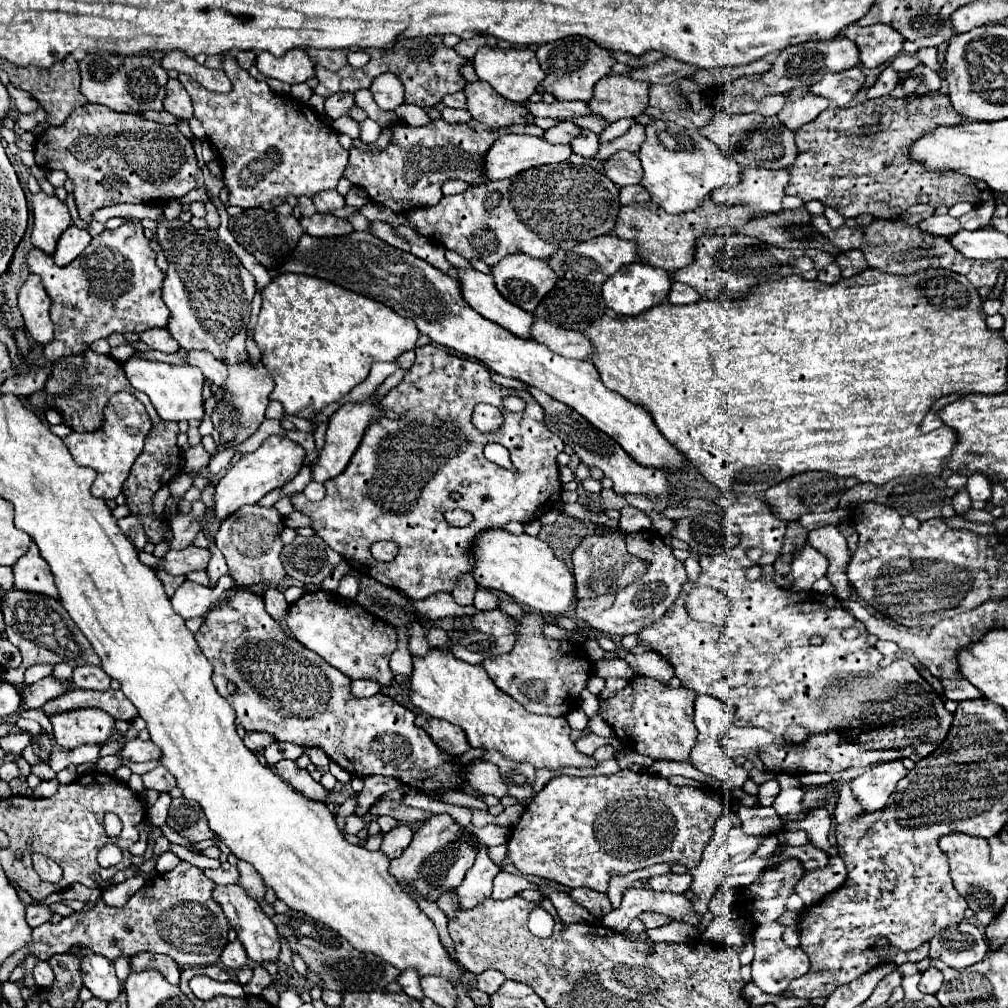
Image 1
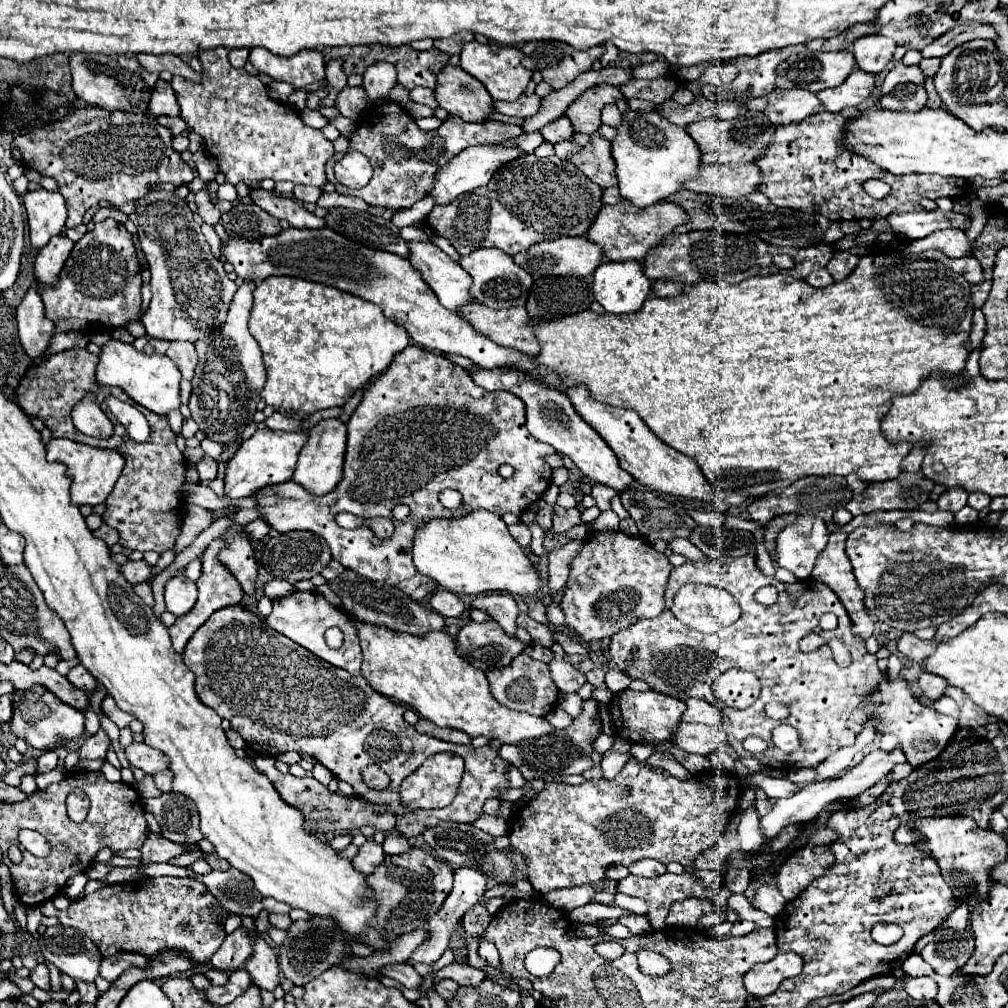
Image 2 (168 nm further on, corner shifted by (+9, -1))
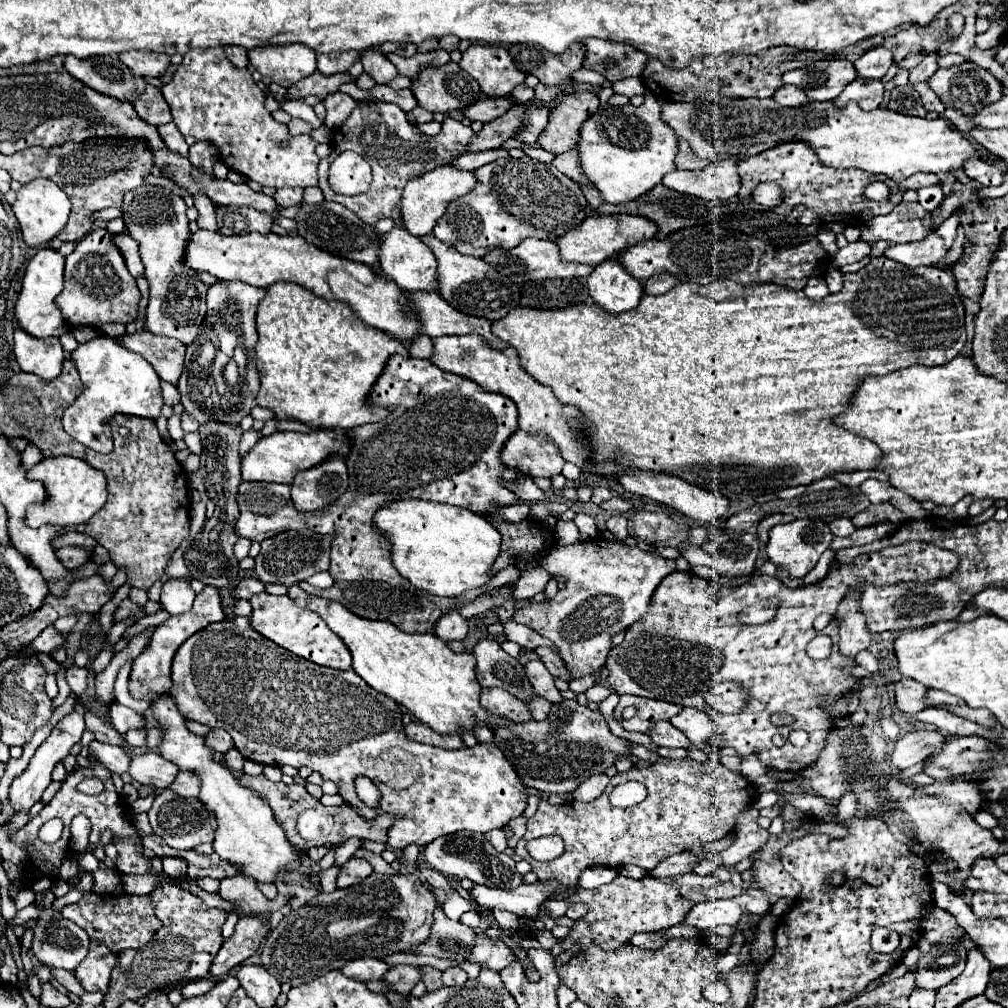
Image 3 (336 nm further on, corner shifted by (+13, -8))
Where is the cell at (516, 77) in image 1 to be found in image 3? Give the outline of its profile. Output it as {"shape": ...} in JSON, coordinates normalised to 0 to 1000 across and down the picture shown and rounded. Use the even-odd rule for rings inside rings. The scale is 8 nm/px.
{"shape":[[[466,44],[464,50],[458,52],[456,65],[476,83],[478,91],[486,97],[488,95],[504,95],[510,89],[510,85],[518,83],[522,77],[516,69],[512,69],[504,50],[498,46],[488,46],[488,44]]]}

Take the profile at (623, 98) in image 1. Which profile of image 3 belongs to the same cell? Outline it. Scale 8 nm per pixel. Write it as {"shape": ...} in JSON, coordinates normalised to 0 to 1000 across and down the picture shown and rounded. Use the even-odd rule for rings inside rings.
{"shape":[[[589,91],[562,93],[562,97],[558,97],[558,101],[546,109],[544,125],[534,137],[536,147],[550,155],[569,147],[573,141],[573,127],[585,113],[589,113],[593,103],[595,99]]]}

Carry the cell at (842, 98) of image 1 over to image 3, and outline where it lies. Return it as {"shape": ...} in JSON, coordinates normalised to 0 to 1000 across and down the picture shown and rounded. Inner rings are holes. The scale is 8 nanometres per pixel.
{"shape":[[[849,77],[835,89],[835,93],[827,99],[827,103],[833,107],[841,99],[849,99],[855,109],[867,109],[873,105],[877,97],[877,83],[873,79],[859,79],[859,77]]]}

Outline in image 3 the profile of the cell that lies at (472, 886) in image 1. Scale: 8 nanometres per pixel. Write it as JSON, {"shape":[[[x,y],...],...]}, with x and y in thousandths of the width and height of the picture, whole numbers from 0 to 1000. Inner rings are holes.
{"shape":[[[389,958],[379,974],[385,976],[387,984],[395,984],[395,986],[407,986],[409,978],[417,972],[417,960],[415,958]]]}

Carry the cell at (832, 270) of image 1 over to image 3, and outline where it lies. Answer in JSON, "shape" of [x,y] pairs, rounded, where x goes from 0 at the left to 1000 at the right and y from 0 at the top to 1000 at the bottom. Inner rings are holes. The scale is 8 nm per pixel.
{"shape":[[[804,276],[802,282],[800,282],[800,286],[798,286],[798,292],[800,292],[806,300],[812,300],[812,298],[815,298],[817,294],[821,294],[823,290],[821,290],[821,284],[819,284],[817,276]]]}

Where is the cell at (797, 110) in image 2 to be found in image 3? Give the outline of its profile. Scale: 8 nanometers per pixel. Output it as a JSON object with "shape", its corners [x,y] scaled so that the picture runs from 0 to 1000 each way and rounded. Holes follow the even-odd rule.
{"shape":[[[784,83],[774,85],[774,87],[768,91],[766,97],[768,97],[774,105],[782,105],[782,107],[802,103],[800,93],[796,93],[796,89],[792,89],[792,85],[784,85]]]}

